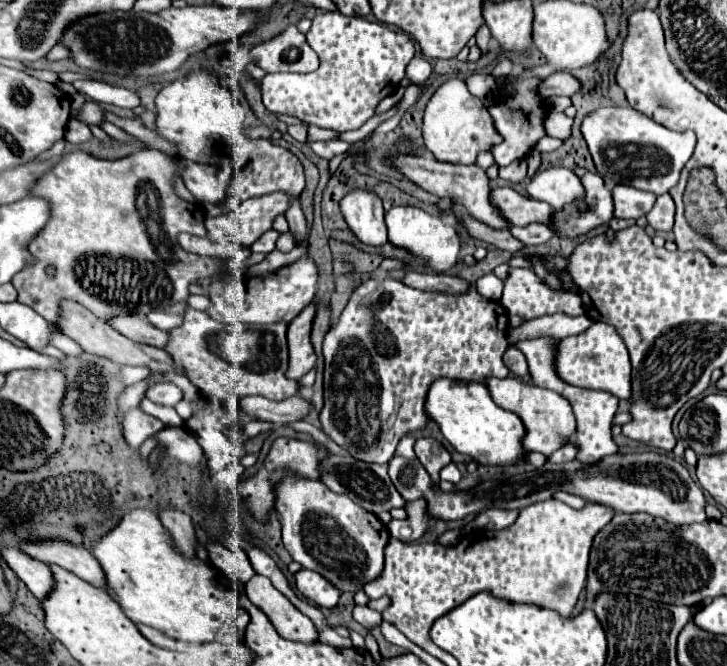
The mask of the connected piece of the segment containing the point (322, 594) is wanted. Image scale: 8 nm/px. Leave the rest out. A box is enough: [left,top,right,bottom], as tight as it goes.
[296,571,340,609]

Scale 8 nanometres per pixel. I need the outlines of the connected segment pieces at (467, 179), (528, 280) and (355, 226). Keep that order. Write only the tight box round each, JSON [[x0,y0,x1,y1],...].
[[390,155,508,229],[500,269,584,321],[340,189,388,247]]

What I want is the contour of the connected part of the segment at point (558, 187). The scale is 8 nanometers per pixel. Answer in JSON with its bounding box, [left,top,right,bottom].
[526,167,584,209]

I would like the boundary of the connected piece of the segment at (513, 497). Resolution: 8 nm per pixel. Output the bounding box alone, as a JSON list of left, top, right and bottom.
[388,453,708,525]

